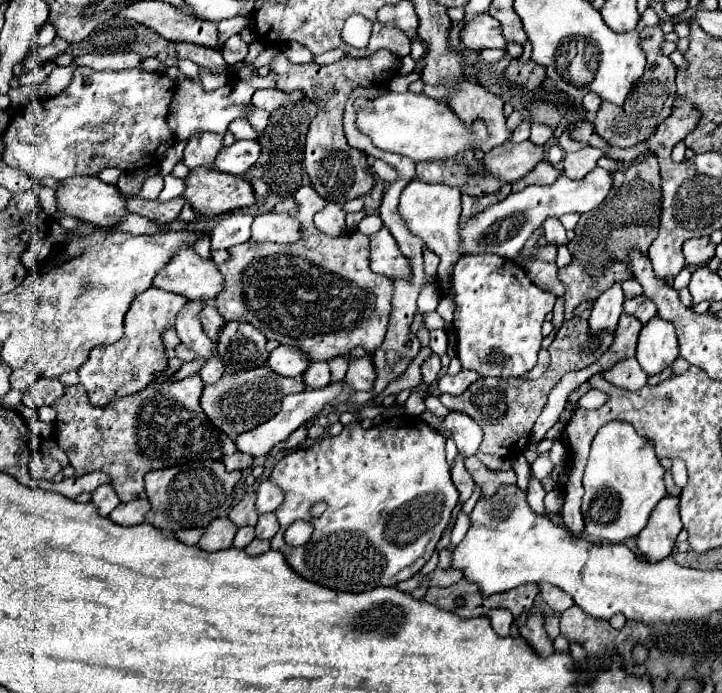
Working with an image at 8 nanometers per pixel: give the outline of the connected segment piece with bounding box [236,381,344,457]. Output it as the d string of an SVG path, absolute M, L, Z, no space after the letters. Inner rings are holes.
M344 381L332 383L332 385L322 387L322 389L304 389L302 393L284 397L284 405L282 405L282 411L280 411L278 415L274 415L270 421L262 423L262 425L258 425L256 429L246 431L246 433L240 433L240 435L236 437L236 447L238 447L238 451L248 453L248 455L254 455L254 457L258 457L258 455L268 455L268 453L272 451L272 447L276 447L278 443L286 441L290 433L294 433L300 425L304 425L304 423L308 423L312 417L316 417L316 415L322 411L322 407L324 407L326 403L330 403L330 401L342 391L342 385L344 385Z

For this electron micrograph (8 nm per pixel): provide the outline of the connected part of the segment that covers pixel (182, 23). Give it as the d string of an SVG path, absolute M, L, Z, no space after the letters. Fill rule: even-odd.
M136 1L124 7L118 15L148 25L172 43L194 43L222 49L218 41L218 27L214 23L200 21L198 17L192 17L192 13L162 1Z

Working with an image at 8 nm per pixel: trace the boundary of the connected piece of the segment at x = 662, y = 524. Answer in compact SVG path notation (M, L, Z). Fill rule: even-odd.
M664 497L636 539L638 549L646 561L658 563L666 559L674 549L680 529L682 521L678 515L678 497Z

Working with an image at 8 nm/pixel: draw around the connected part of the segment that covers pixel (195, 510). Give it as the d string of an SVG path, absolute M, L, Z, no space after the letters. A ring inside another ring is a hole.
M194 461L184 467L176 465L160 471L150 471L144 477L144 491L150 501L146 521L168 533L176 533L190 527L206 527L216 517L226 515L226 511L232 507L232 489L240 481L240 477L240 471L228 473L218 461Z

